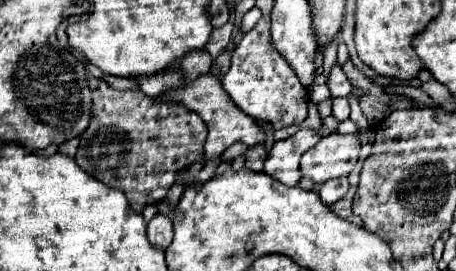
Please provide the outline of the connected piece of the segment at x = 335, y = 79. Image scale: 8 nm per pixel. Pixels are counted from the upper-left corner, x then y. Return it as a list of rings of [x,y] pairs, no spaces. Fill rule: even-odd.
[[[335,63],[333,69],[331,69],[331,75],[329,75],[327,85],[329,85],[331,95],[335,95],[335,97],[339,97],[339,95],[349,95],[349,93],[360,97],[362,94],[362,90],[360,89],[351,89],[351,83],[349,83],[347,75],[343,73],[341,65],[337,65],[337,63]]]

